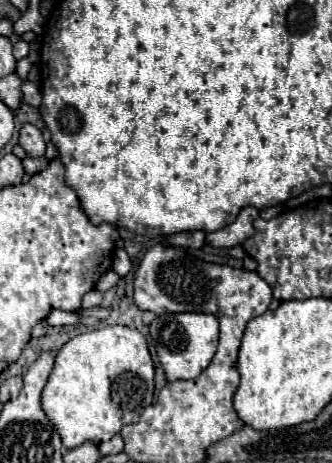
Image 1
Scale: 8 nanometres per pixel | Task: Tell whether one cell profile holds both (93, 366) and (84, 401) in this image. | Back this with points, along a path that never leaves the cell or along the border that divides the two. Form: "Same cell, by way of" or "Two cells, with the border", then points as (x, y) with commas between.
Same cell, by way of (94, 400)

